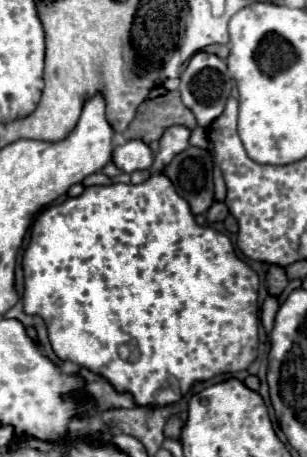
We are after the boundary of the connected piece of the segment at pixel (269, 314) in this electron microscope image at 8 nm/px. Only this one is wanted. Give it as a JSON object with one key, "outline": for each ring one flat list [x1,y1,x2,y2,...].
{"outline":[[267,296,265,302,263,302,263,306,261,306,261,322,263,322,267,334,269,334,271,328,273,328,273,318,275,318,277,308,279,308,279,300,277,300,277,296]]}

